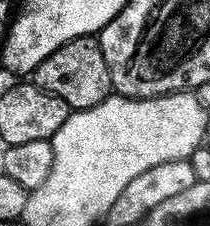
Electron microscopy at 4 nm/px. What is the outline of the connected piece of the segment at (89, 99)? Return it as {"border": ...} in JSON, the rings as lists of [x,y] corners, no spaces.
{"border":[[[95,35],[79,36],[58,46],[54,54],[42,58],[42,62],[30,73],[30,80],[42,90],[62,98],[62,102],[66,102],[72,110],[98,106],[114,92],[110,66],[106,66],[102,46]]]}

